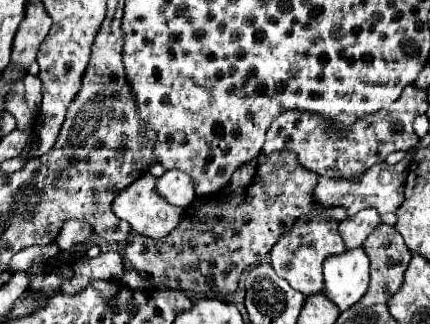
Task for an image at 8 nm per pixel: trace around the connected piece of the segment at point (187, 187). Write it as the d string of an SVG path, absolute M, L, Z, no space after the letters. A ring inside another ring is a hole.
M177 169L167 171L163 177L157 179L157 191L169 203L179 205L179 207L189 207L193 199L197 197L193 179L185 171L177 171Z

